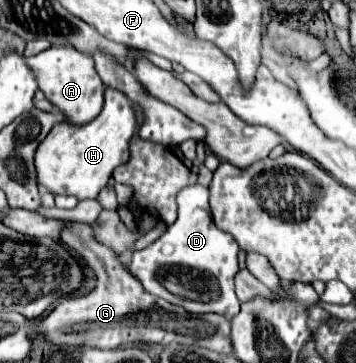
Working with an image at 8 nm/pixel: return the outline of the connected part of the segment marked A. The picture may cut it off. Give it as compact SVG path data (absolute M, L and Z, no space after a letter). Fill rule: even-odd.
M53 45L35 57L25 57L25 63L35 71L39 89L65 115L69 123L85 125L99 115L103 107L105 85L95 71L91 55L81 53L71 45Z

